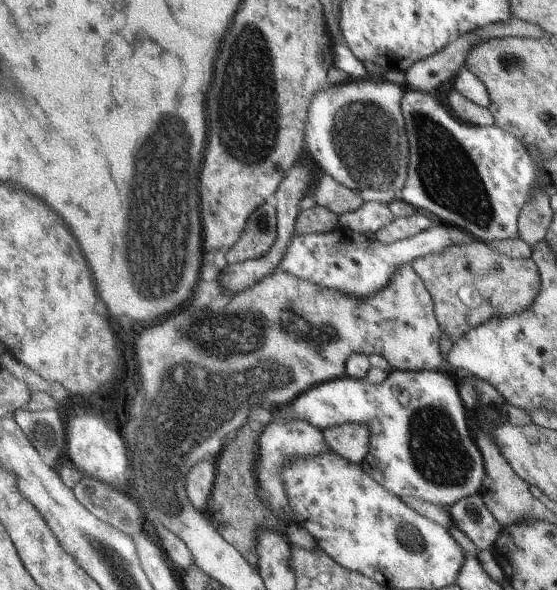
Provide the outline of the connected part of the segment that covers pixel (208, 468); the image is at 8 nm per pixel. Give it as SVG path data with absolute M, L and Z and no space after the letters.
M210 458L197 464L188 475L188 494L193 505L203 515L210 513L212 495L217 481L216 459Z

